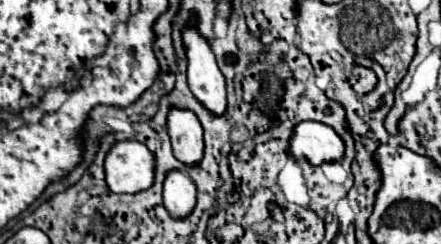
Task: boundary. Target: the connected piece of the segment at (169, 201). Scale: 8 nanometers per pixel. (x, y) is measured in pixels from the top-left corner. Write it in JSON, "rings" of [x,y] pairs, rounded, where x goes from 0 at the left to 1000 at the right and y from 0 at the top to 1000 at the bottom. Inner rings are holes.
{"rings":[[[390,693],[372,734],[372,840],[390,889],[422,889],[444,840],[444,766],[435,734]]]}

